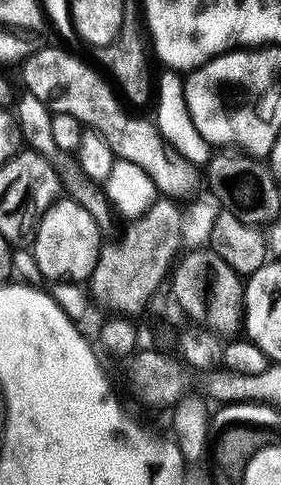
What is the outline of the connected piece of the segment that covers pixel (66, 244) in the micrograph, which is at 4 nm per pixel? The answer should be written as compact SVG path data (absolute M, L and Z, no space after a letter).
M59 199L46 213L44 224L36 231L32 252L40 275L47 282L86 283L96 267L103 244L103 233L92 215L76 201Z

